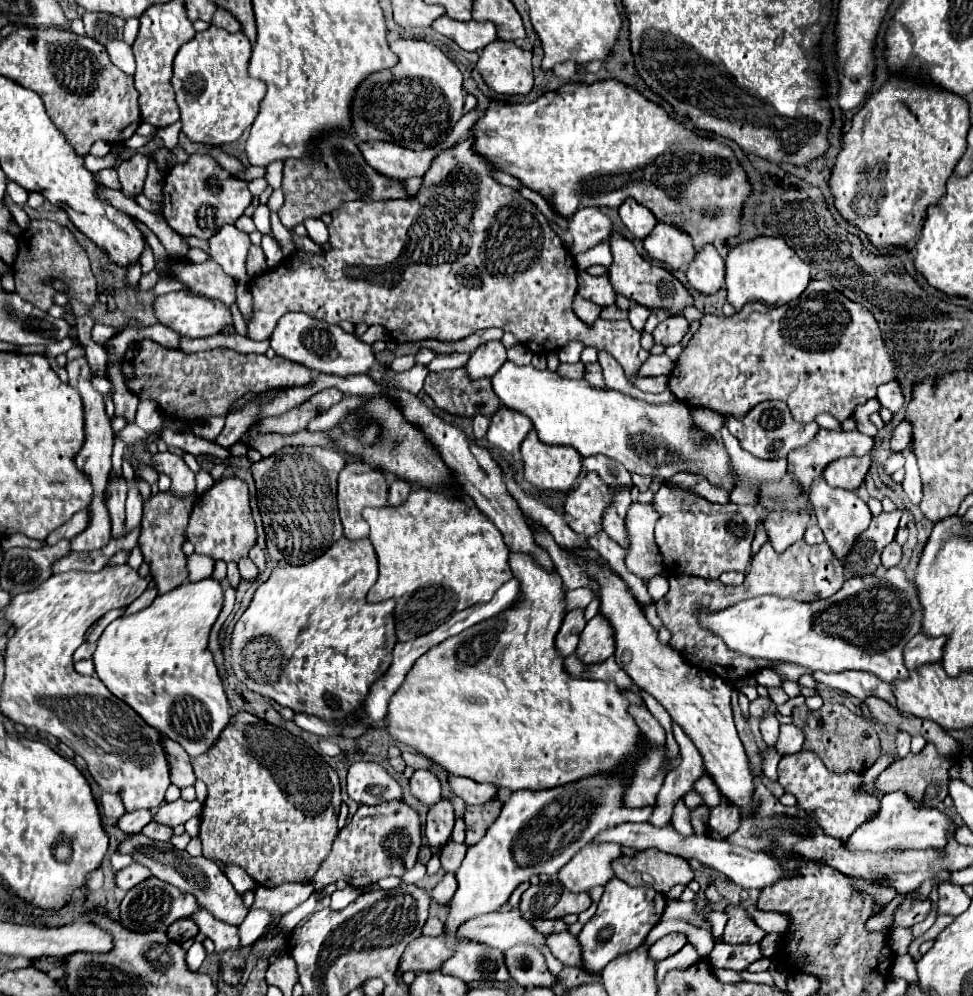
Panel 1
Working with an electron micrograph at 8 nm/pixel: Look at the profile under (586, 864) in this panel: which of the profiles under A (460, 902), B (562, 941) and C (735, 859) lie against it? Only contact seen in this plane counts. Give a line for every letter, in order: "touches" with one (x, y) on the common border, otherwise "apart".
A: touches (572, 857)
B: apart
C: touches (607, 842)

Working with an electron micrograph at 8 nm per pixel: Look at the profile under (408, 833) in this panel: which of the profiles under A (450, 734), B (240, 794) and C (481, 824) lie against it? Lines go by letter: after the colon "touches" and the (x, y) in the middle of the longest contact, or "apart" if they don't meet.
A: apart
B: touches (324, 857)
C: apart

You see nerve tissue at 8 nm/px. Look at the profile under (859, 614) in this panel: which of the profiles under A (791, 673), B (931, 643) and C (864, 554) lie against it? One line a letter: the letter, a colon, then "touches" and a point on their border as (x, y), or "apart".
A: touches (798, 664)
B: touches (904, 649)
C: touches (864, 575)

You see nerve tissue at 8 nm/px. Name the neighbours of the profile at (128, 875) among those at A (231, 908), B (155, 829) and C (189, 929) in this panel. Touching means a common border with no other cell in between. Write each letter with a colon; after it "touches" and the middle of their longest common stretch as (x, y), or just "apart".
A: touches (145, 867)
B: apart
C: apart

